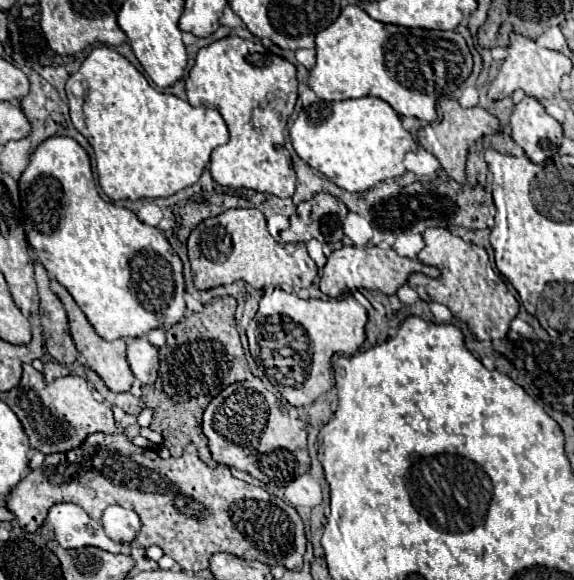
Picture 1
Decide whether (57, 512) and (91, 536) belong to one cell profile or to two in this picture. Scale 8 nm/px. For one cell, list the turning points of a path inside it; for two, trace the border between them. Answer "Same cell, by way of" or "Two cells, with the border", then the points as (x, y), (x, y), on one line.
Same cell, by way of (61, 521), (82, 537)

